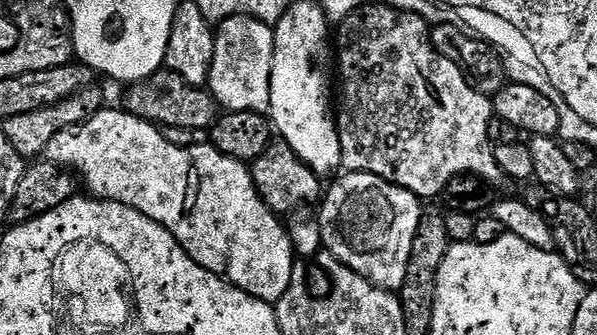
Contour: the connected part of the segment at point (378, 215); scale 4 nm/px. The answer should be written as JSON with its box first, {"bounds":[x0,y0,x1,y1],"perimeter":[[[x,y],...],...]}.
{"bounds":[319,171,423,290],"perimeter":[[[346,171],[337,179],[330,188],[328,186],[319,204],[324,251],[348,264],[378,288],[400,290],[423,215],[422,201],[411,190],[370,172]]]}

